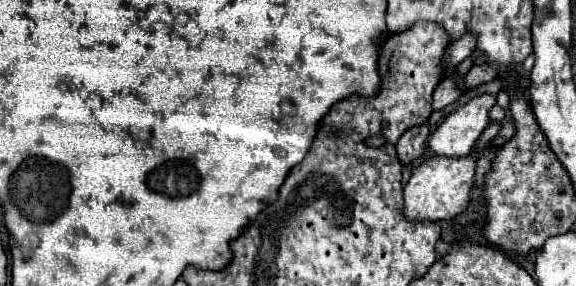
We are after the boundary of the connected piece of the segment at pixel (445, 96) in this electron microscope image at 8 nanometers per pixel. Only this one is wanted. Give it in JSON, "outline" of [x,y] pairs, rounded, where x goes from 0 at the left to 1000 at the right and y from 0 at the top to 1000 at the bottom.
{"outline":[[[771,273],[757,315],[753,315],[753,336],[750,336],[750,378],[753,385],[767,385],[771,371],[792,357],[799,343],[799,308],[795,308],[795,287],[785,280],[785,273]]]}

